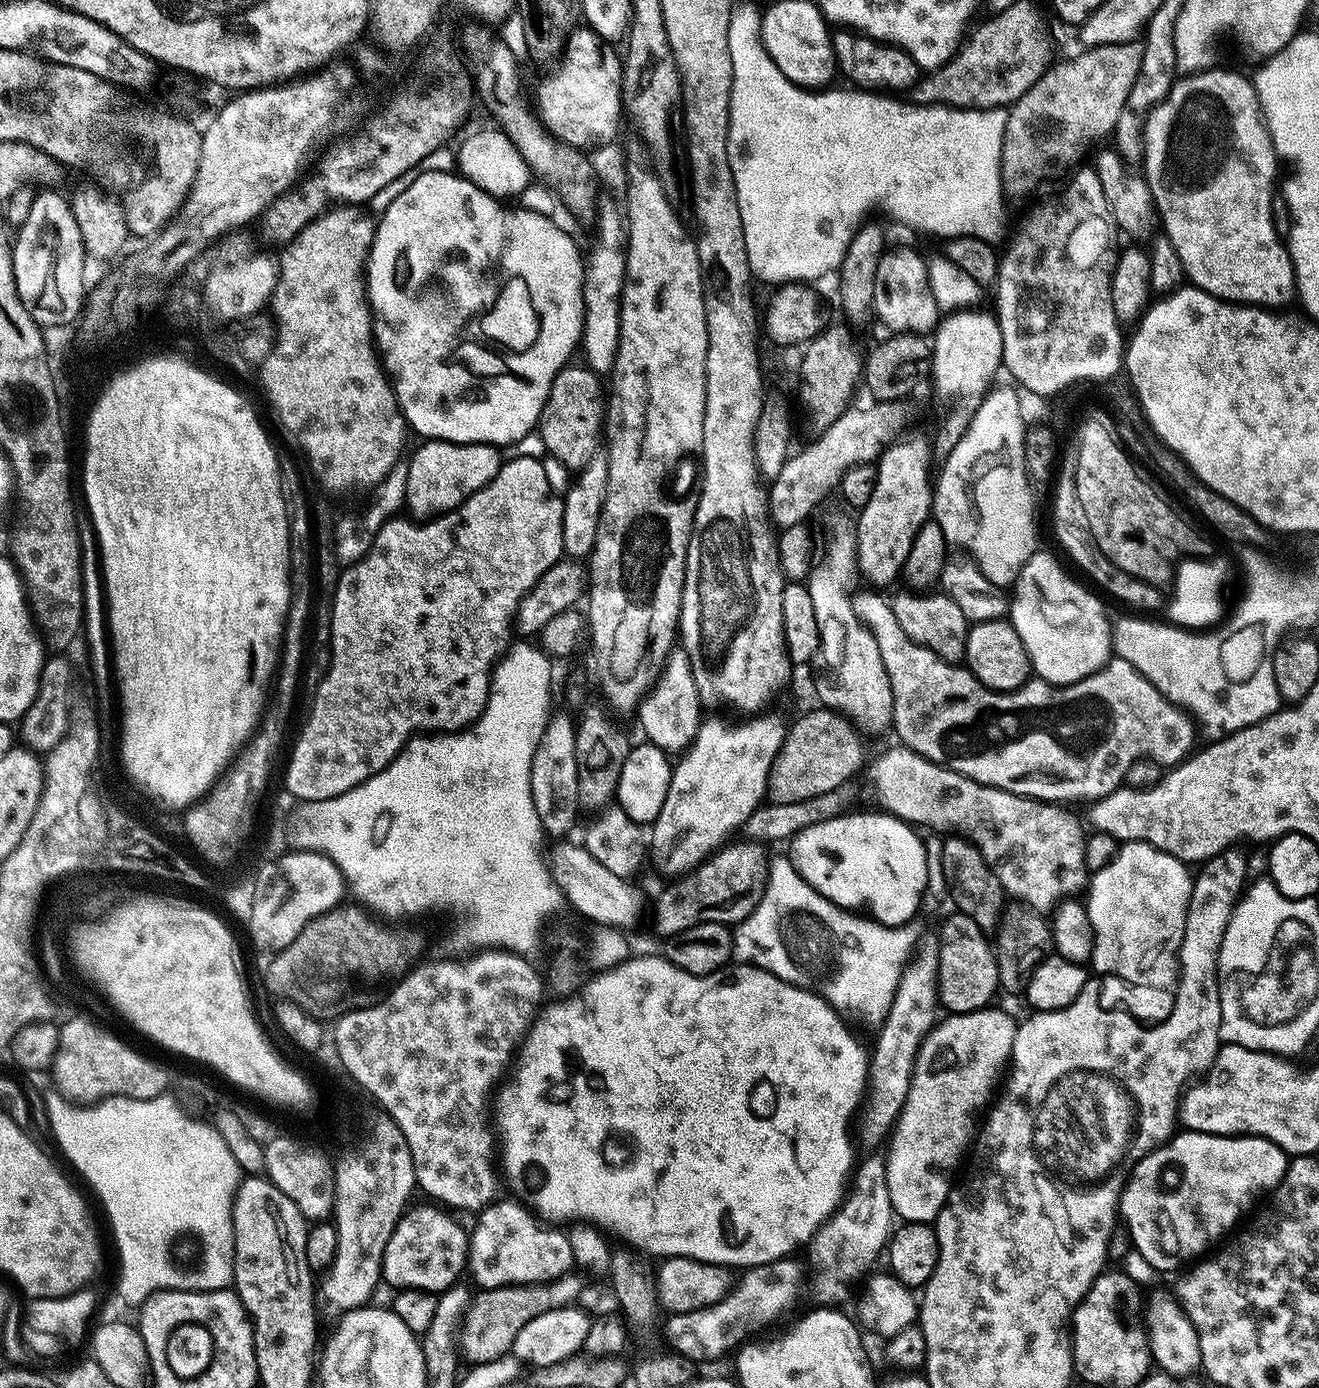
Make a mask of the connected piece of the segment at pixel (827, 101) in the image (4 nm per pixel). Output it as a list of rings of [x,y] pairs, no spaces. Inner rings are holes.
[[[733,3],[728,27],[730,62],[734,66],[734,78],[730,90],[728,107],[728,157],[730,170],[734,174],[734,190],[738,194],[738,210],[742,210],[742,234],[746,238],[746,254],[750,270],[757,281],[765,280],[773,286],[787,285],[789,282],[814,282],[827,272],[835,273],[842,258],[848,253],[850,242],[871,212],[885,212],[892,220],[913,228],[916,232],[929,232],[932,236],[951,238],[969,236],[985,240],[993,246],[1004,236],[1002,228],[1002,202],[1006,197],[1000,185],[1000,155],[1002,138],[1008,121],[1008,108],[954,108],[946,104],[914,104],[892,94],[881,94],[867,90],[857,90],[852,86],[829,87],[827,90],[805,90],[790,82],[770,58],[760,37],[762,12],[752,4]]]

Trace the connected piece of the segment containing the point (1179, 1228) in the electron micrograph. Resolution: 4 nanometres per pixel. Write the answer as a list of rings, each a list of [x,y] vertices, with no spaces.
[[[1187,1130],[1173,1135],[1167,1144],[1162,1145],[1160,1148],[1155,1148],[1146,1158],[1138,1161],[1138,1163],[1133,1166],[1132,1171],[1129,1172],[1127,1182],[1124,1183],[1124,1193],[1120,1196],[1118,1212],[1132,1236],[1133,1249],[1140,1251],[1142,1258],[1146,1258],[1146,1262],[1150,1262],[1150,1266],[1154,1266],[1157,1273],[1160,1274],[1172,1272],[1179,1264],[1185,1263],[1184,1265],[1187,1265],[1189,1262],[1203,1257],[1213,1245],[1223,1241],[1225,1237],[1237,1227],[1236,1219],[1238,1219],[1260,1195],[1263,1197],[1265,1194],[1271,1193],[1272,1189],[1279,1186],[1288,1169],[1289,1159],[1290,1157],[1287,1152],[1283,1152],[1278,1145],[1270,1142],[1265,1136],[1215,1136],[1214,1134],[1206,1134],[1205,1132],[1190,1132]]]

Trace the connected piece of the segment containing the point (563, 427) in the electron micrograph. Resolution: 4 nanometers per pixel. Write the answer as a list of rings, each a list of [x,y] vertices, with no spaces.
[[[569,366],[562,369],[554,378],[554,386],[546,398],[544,412],[540,416],[538,433],[545,444],[545,453],[551,459],[562,462],[562,466],[568,468],[569,473],[579,473],[586,467],[602,448],[602,437],[606,432],[606,388],[600,385],[601,377],[587,366],[575,368]]]

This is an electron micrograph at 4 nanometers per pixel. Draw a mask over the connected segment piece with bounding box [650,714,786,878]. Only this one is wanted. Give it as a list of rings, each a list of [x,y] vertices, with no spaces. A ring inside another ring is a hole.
[[[762,714],[751,717],[748,722],[744,722],[738,726],[728,726],[718,720],[703,721],[699,730],[696,732],[695,738],[689,744],[685,752],[679,757],[679,760],[673,767],[673,772],[670,780],[670,787],[666,790],[666,802],[662,802],[662,814],[658,814],[658,818],[650,825],[650,864],[653,864],[658,871],[664,876],[672,876],[671,878],[679,878],[692,869],[697,868],[699,864],[704,863],[713,852],[717,851],[729,839],[728,835],[732,831],[743,829],[745,822],[750,818],[750,814],[754,814],[754,810],[759,808],[762,801],[765,799],[768,786],[768,776],[770,766],[773,764],[774,758],[777,756],[778,750],[781,748],[781,743],[784,741],[784,733],[786,726],[784,722]]]

